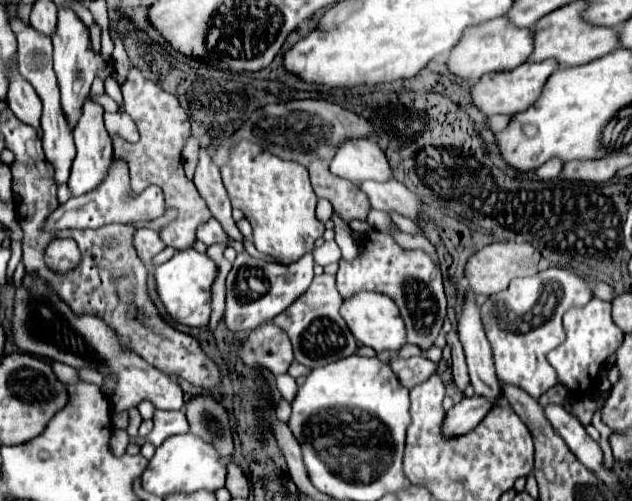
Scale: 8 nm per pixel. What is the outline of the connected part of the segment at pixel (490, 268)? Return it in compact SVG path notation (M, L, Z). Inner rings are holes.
M493 242L493 244L487 244L481 250L477 250L467 260L465 278L469 282L471 292L491 296L491 294L501 292L503 288L507 288L507 284L513 278L533 276L539 270L539 260L541 260L541 252L537 248L533 248L531 244L527 244L527 242Z

